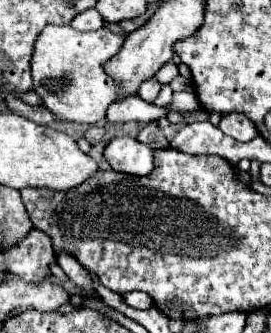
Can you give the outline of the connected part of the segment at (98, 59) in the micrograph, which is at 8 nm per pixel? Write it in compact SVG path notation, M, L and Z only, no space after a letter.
M47 25L37 37L31 71L33 71L33 91L41 95L43 105L53 111L59 119L95 125L105 119L107 107L117 101L121 85L113 81L103 69L103 65L119 53L123 37L101 27L91 33L79 33L71 25Z

